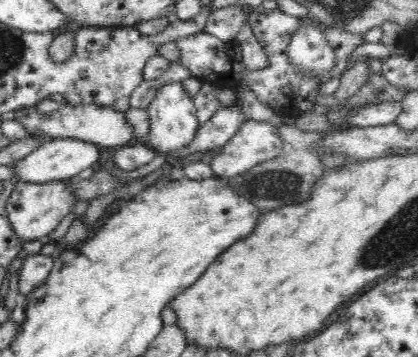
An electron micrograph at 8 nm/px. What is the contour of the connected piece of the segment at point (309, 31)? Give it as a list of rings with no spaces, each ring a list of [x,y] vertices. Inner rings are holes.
[[[302,18],[302,26],[297,28],[289,42],[289,60],[293,68],[322,76],[336,66],[334,49],[329,45],[325,34],[318,28],[318,19]]]

